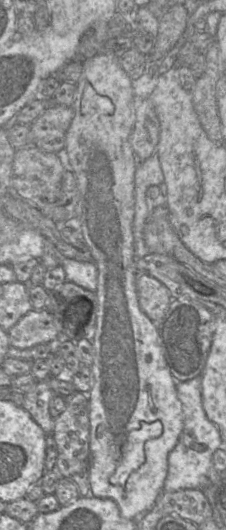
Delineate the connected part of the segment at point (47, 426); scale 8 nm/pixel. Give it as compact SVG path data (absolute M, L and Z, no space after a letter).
M40 381L32 390L25 393L22 405L46 435L53 435L54 419L50 415L49 405L54 396L55 393L48 381Z

